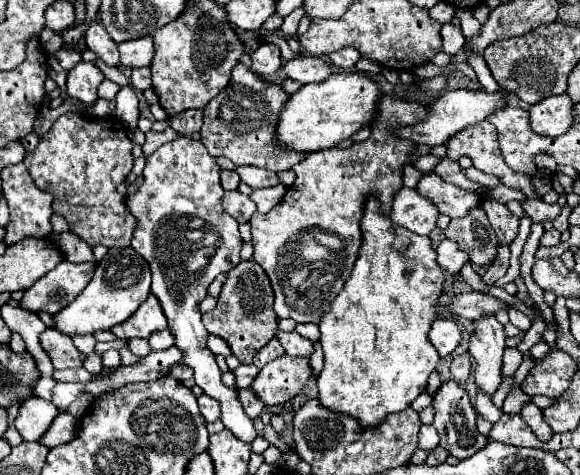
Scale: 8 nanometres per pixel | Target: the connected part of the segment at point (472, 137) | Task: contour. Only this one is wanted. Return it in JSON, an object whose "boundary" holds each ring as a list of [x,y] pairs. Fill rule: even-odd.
{"boundary":[[[482,121],[482,123],[470,125],[462,129],[460,135],[454,135],[454,139],[450,139],[446,145],[448,145],[450,159],[458,161],[460,155],[468,155],[474,161],[476,169],[484,171],[486,175],[498,177],[502,185],[518,189],[526,197],[538,197],[530,177],[522,173],[514,173],[510,171],[510,167],[506,167],[492,123]]]}

